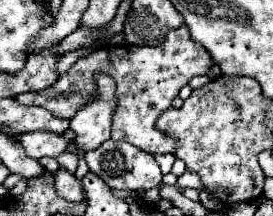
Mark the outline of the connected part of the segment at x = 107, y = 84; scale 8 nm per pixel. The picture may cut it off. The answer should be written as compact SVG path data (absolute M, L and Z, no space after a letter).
M97 73L99 97L85 105L69 123L75 133L73 145L77 151L87 153L101 147L111 137L111 119L115 111L115 85L109 75Z

